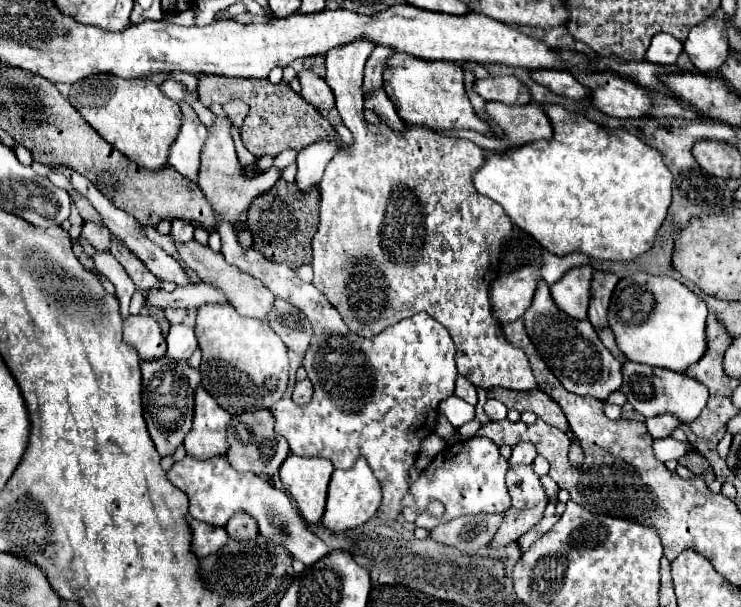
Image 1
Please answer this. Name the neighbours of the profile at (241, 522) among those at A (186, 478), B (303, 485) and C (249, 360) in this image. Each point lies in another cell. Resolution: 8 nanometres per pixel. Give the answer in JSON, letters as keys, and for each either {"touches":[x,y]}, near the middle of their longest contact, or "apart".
{"A":{"touches":[248,516]},"B":"apart","C":"apart"}

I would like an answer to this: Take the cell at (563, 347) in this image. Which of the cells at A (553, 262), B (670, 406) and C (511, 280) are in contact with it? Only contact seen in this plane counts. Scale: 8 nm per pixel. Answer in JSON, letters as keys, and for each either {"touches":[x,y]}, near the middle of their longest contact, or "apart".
{"A":{"touches":[544,279]},"B":{"touches":[621,376]},"C":{"touches":[532,297]}}

